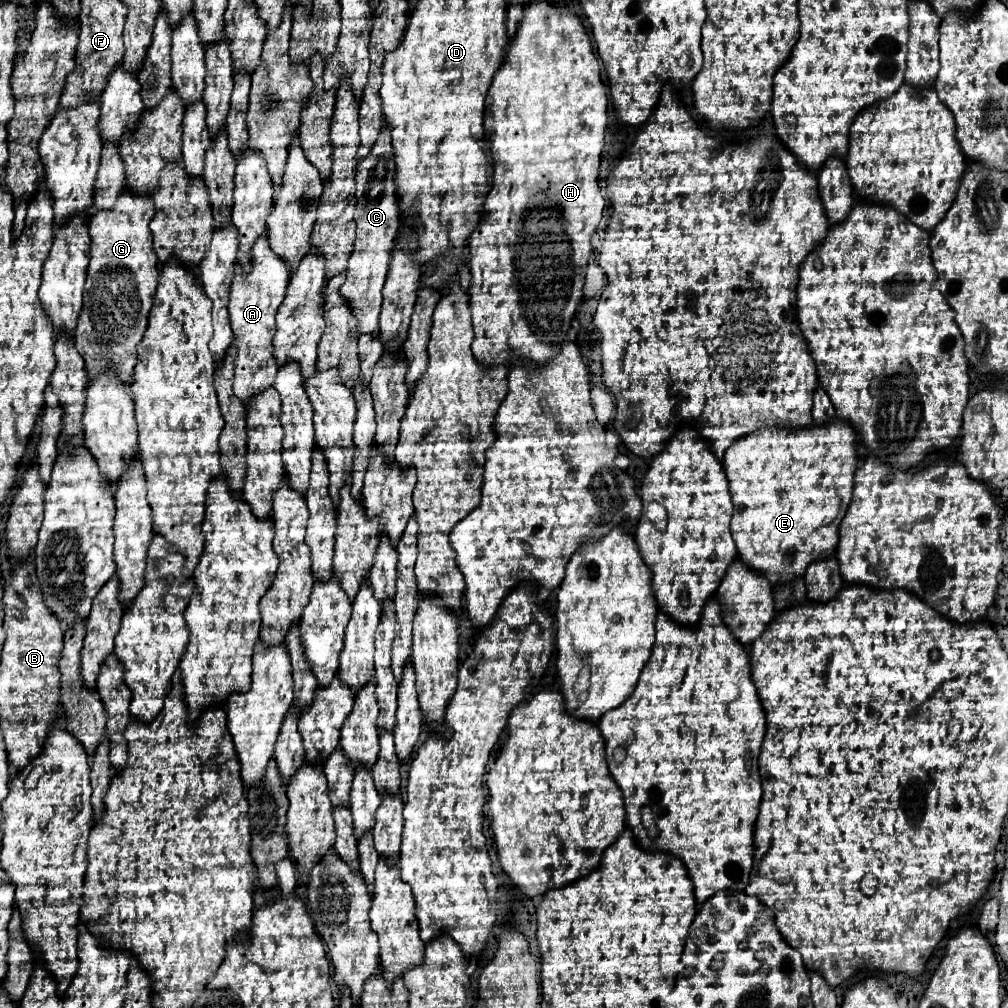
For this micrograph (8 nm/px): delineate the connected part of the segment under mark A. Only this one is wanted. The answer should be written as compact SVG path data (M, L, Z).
M262 236L252 248L252 270L248 274L242 272L242 266L236 264L236 276L230 292L230 324L232 336L236 344L236 368L234 368L234 394L242 400L242 404L250 404L254 396L272 388L276 378L276 362L272 356L272 338L276 332L276 312L284 300L284 292L288 288L290 272L288 264L274 256L268 248L268 238Z

